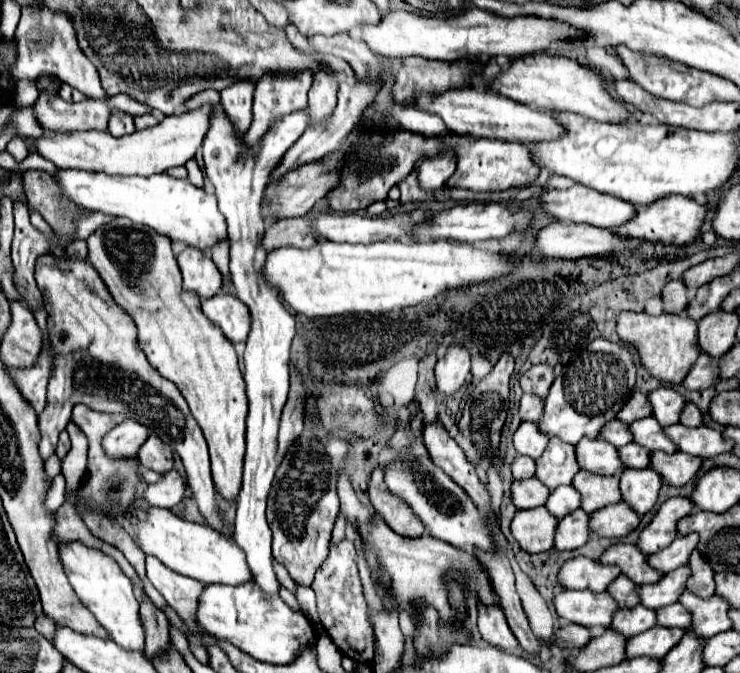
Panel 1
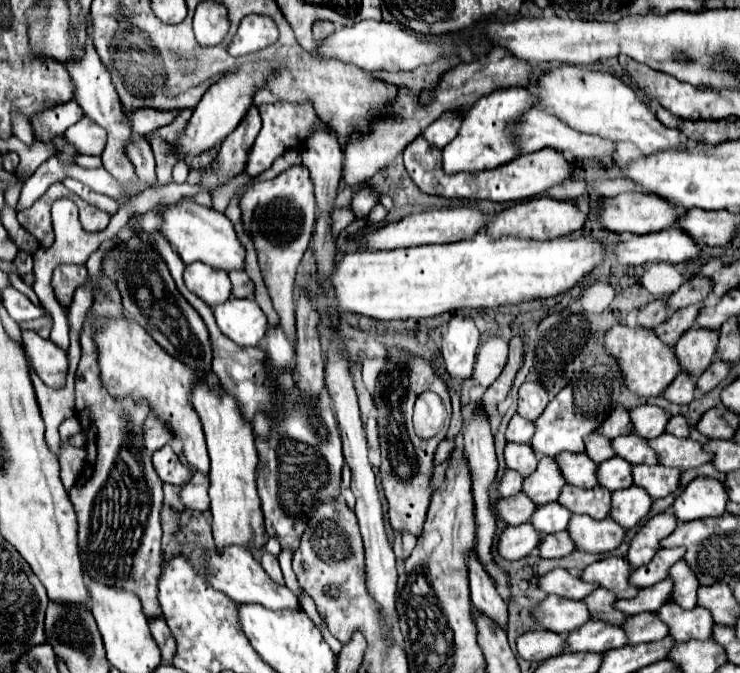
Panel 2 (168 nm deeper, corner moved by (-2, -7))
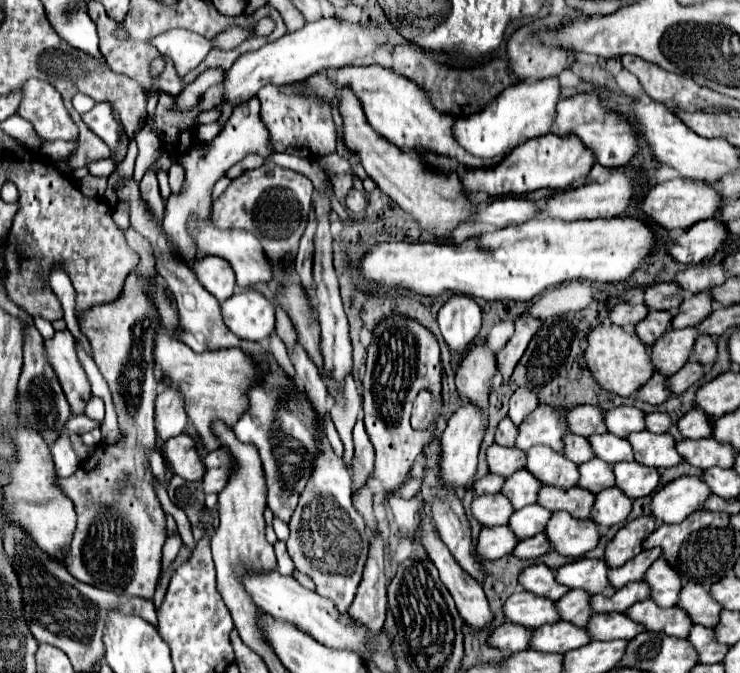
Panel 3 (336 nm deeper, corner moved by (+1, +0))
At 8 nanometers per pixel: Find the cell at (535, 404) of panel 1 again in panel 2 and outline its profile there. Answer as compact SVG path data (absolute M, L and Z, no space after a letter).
M515 415L511 421L509 421L509 427L505 431L505 437L507 441L511 443L529 443L531 437L533 437L533 431L535 431L535 423L529 423L525 421L523 417Z

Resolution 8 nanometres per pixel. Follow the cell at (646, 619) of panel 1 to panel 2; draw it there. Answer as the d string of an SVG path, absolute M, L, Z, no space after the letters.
M589 621L585 623L585 627L577 627L577 631L571 631L567 635L563 651L603 653L603 651L623 647L623 645L627 645L627 635L621 627L607 625L603 621Z

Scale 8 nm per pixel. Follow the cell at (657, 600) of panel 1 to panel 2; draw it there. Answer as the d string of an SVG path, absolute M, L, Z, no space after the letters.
M663 579L661 583L655 583L653 587L645 587L639 591L639 595L635 595L633 599L621 599L615 601L615 609L619 609L625 615L637 615L643 611L657 611L663 603L669 601L673 591L673 583L669 583L669 579Z

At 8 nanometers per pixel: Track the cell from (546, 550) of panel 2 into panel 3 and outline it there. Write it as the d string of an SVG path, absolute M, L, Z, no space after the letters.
M542 532L542 534L538 534L538 536L520 540L512 554L518 556L518 558L538 558L538 556L544 556L546 552L552 550L550 540L546 540L546 538L548 538L548 536Z

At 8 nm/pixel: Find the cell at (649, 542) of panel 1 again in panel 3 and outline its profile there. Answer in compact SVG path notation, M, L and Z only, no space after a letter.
M640 516L618 530L614 540L606 546L606 560L610 568L618 568L626 564L630 558L642 552L642 542L650 536L656 528L654 516Z

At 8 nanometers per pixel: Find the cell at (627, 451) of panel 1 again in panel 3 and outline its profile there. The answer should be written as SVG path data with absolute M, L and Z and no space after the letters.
M594 458L594 460L580 466L580 482L578 482L578 486L598 494L604 488L612 488L614 484L616 484L616 476L614 476L612 464L604 462L600 458Z

